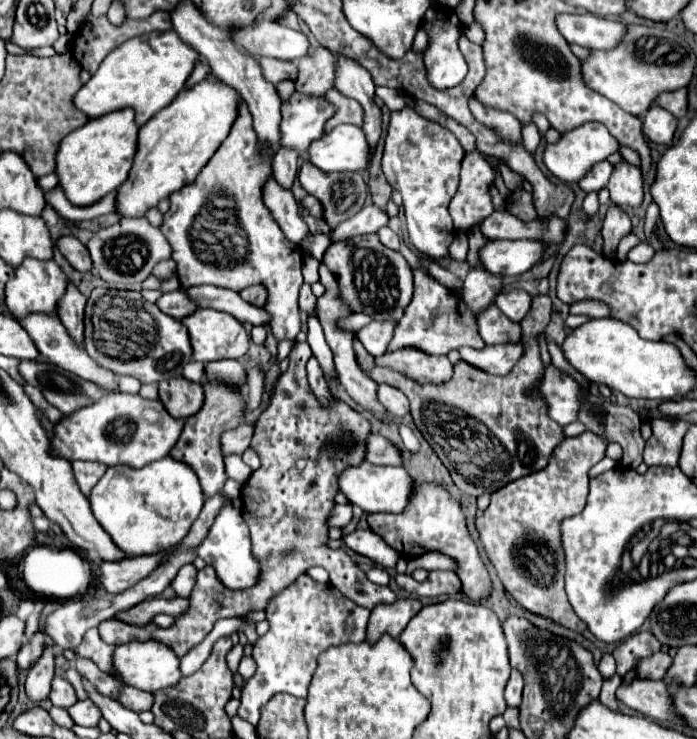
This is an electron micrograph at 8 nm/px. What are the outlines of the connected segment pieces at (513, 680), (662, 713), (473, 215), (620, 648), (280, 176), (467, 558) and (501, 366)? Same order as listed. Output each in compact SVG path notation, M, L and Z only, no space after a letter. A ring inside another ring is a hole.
M511 670L511 678L509 678L509 682L507 682L507 686L505 686L505 702L507 702L507 706L519 706L519 702L521 702L521 690L523 690L523 676L521 676L521 672L519 670Z
M633 680L629 686L617 688L617 698L629 708L637 710L643 716L649 716L659 722L681 722L673 706L673 694L663 682L655 680Z
M477 150L465 152L461 162L461 184L449 204L449 212L457 232L467 232L473 224L481 222L493 212L491 198L487 194L493 182L493 170L481 158Z
M649 630L631 634L629 638L621 640L613 650L613 658L617 662L617 674L625 676L627 672L633 670L639 658L645 658L659 650L661 650L661 642Z
M279 148L279 152L273 158L273 178L279 182L283 188L291 188L297 176L297 152Z
M417 484L417 494L415 500L401 512L401 514L369 514L367 518L369 528L377 532L389 546L393 546L403 558L417 558L425 552L443 552L457 560L457 576L463 582L463 592L473 598L485 598L491 590L491 580L489 574L479 558L477 546L471 540L467 526L465 526L465 516L461 512L459 502L443 488L431 486L431 484Z
M523 342L493 344L493 346L485 346L481 350L473 350L469 346L463 346L461 358L467 360L471 366L477 366L485 372L507 374L519 362L523 352L525 352Z

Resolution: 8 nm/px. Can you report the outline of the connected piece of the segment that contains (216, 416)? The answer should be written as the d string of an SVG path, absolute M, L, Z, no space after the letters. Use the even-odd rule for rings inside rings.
M205 382L205 404L203 408L189 416L185 428L171 450L171 456L189 464L199 476L201 488L205 496L215 496L223 490L227 474L223 470L223 456L219 450L219 434L225 430L233 430L243 422L245 414L245 390L241 386L229 386L223 382Z

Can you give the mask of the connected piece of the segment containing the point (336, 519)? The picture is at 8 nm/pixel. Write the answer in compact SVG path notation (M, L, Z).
M347 502L347 504L339 504L333 508L333 514L329 516L329 526L347 526L353 518L353 506Z

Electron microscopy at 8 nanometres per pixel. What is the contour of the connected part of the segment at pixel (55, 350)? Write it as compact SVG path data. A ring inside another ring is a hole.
M31 314L29 318L25 318L25 322L21 322L21 326L23 326L23 328L27 330L27 334L33 338L37 350L39 350L43 356L49 358L49 362L53 362L53 364L57 364L57 366L61 366L61 368L65 368L65 370L69 370L69 372L73 372L73 374L77 374L77 376L89 380L89 382L95 382L95 384L101 386L101 388L107 388L107 390L117 392L117 376L115 376L111 370L105 370L105 368L97 366L97 364L85 354L85 350L83 350L81 346L77 346L77 344L69 338L69 334L67 334L65 326L61 326L61 320L59 320L59 318L49 318L49 314Z

